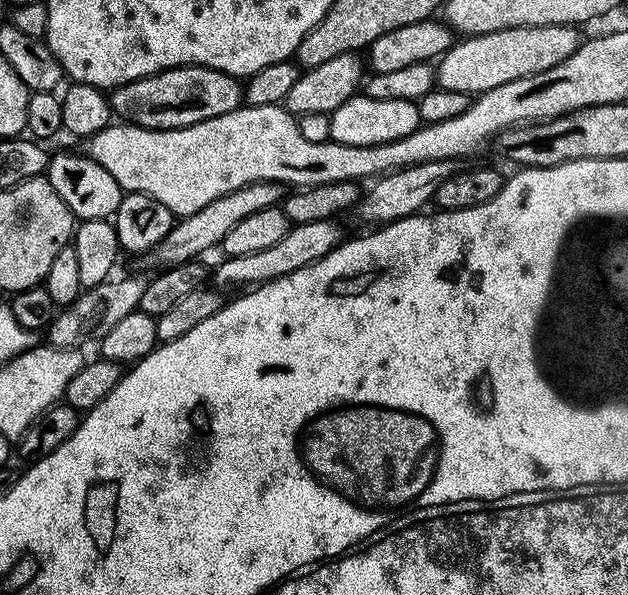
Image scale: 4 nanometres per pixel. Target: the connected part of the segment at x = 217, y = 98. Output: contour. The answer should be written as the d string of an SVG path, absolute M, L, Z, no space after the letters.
M201 64L159 69L151 76L119 85L112 94L112 108L120 115L117 117L131 118L138 127L150 130L182 130L230 114L242 104L242 84L237 77Z

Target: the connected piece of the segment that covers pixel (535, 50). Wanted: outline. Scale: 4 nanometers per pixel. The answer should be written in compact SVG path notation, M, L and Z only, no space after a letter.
M554 24L544 27L502 28L496 32L469 35L460 41L453 43L451 50L439 57L440 68L438 64L435 69L439 87L448 94L479 94L494 90L494 86L506 86L506 82L514 82L518 78L542 74L570 58L570 54L574 54L574 50L580 47L582 36L575 27Z

